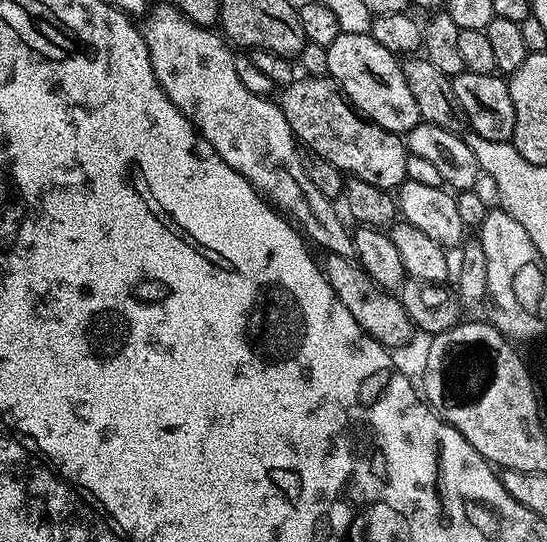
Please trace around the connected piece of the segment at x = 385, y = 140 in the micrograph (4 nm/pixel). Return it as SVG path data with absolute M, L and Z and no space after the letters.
M324 75L302 78L294 78L280 92L279 98L279 106L294 136L346 176L362 179L367 185L375 185L387 192L400 188L407 178L410 157L406 140L398 132L383 129L383 125L366 119L333 78Z

